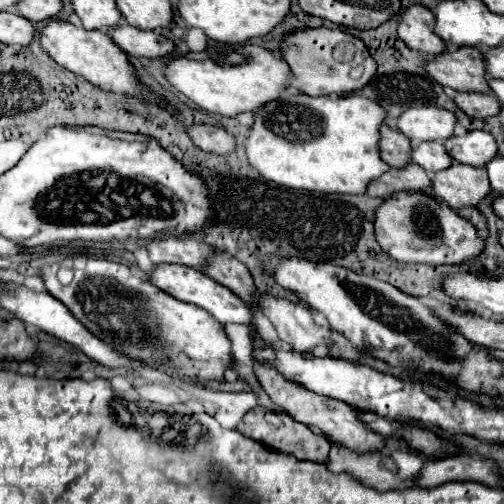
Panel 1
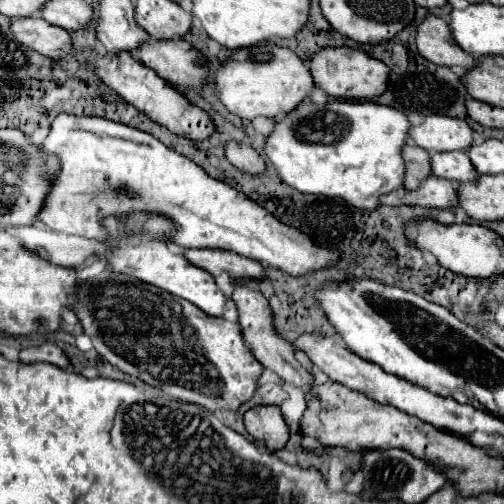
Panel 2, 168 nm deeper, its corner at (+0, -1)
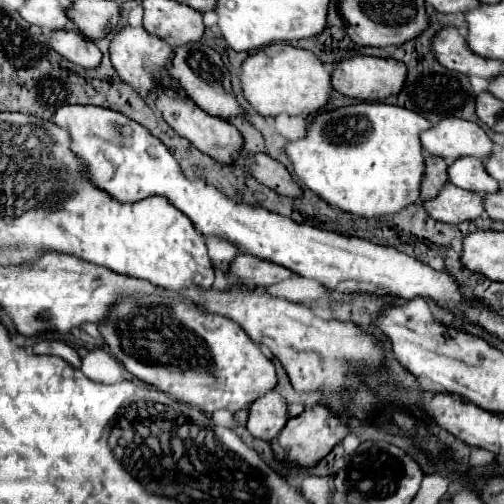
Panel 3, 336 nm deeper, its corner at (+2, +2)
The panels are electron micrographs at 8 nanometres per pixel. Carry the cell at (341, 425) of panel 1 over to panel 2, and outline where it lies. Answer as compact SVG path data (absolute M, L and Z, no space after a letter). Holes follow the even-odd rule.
M236 286L234 292L232 292L232 300L240 312L240 326L242 326L242 334L244 334L244 340L250 344L250 350L252 354L256 356L256 360L260 360L260 364L264 368L270 368L274 370L286 384L290 386L296 386L296 388L302 388L304 392L308 392L314 384L312 380L312 374L296 360L294 356L294 348L276 334L274 326L272 326L272 312L270 312L270 306L268 306L268 300L260 294L260 292L254 292L250 290L248 286Z

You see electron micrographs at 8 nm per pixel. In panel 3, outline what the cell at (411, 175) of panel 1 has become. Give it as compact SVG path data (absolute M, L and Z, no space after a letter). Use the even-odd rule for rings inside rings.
M446 183L434 199L418 201L426 213L444 223L472 221L482 215L482 195L474 191L458 189L454 183Z

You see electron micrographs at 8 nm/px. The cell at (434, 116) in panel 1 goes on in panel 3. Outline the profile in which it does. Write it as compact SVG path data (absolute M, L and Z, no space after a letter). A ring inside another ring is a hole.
M446 117L434 127L422 131L420 141L424 151L442 157L448 163L468 155L486 159L494 149L492 141L478 123L458 117Z

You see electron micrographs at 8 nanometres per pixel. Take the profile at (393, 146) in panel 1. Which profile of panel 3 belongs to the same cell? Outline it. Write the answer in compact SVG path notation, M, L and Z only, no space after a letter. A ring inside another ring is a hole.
M426 155L424 163L426 163L426 171L424 171L424 179L420 185L420 199L426 201L434 197L438 189L442 189L442 185L448 181L446 177L448 165L442 157L436 157L436 155Z

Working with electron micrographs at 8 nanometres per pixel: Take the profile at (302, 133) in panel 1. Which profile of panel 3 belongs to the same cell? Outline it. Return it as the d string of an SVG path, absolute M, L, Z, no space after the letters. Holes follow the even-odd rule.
M358 103L332 111L318 111L306 135L290 141L284 151L302 185L342 211L376 217L412 205L420 195L422 145L420 131L432 123L410 109L386 103Z

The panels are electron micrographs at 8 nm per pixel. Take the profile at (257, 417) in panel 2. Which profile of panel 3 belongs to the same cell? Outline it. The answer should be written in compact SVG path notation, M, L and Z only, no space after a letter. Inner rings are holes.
M270 391L250 405L246 427L256 439L272 441L282 431L282 413L288 413L286 401L276 391Z

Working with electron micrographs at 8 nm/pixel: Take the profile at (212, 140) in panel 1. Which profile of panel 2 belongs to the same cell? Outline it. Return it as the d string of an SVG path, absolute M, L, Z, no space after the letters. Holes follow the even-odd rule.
M228 142L226 144L226 156L242 172L248 172L248 174L266 172L266 164L264 164L262 156L252 146L248 146L244 142Z

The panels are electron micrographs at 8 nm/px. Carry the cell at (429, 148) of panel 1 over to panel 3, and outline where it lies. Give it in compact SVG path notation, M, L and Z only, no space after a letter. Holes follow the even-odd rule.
M476 157L456 159L448 167L448 177L456 187L468 189L468 191L476 191L476 193L492 193L492 191L496 191L500 187L498 181L494 181L486 173L484 161L476 159Z

